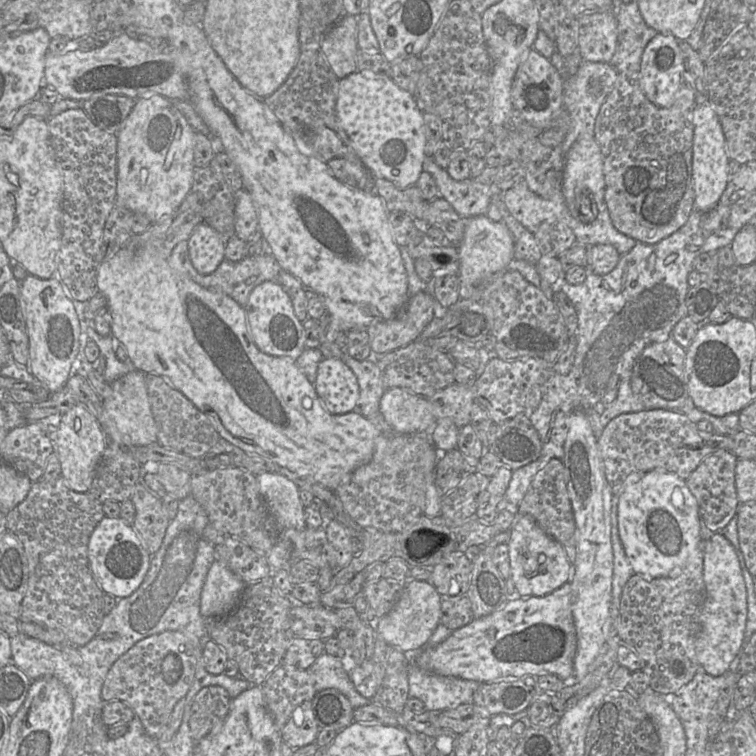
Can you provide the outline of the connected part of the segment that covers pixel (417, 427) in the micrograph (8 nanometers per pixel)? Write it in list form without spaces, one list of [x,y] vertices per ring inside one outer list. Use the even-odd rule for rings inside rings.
[[[399,387],[386,389],[379,407],[385,421],[399,434],[429,432],[437,420],[428,398]]]

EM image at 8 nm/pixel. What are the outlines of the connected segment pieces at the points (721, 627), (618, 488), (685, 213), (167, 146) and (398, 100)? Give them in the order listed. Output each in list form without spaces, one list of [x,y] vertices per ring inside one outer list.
[[[714,533],[705,543],[703,576],[706,600],[700,615],[700,631],[695,639],[699,665],[711,676],[725,673],[743,644],[747,620],[747,591],[740,563],[733,545],[721,533]]]
[[[643,410],[613,418],[597,439],[613,496],[620,496],[627,486],[654,469],[673,472],[686,481],[705,457],[721,449],[729,449],[727,435],[699,431],[696,423],[679,410]]]
[[[679,41],[683,57],[684,83],[670,107],[654,105],[640,85],[639,71],[618,72],[617,79],[596,117],[593,138],[600,147],[605,180],[605,202],[616,230],[637,242],[656,244],[679,230],[695,209],[692,175],[694,125],[692,115],[698,104],[708,101],[705,63],[687,41]]]
[[[161,95],[136,99],[123,127],[117,133],[116,202],[132,212],[139,212],[158,222],[172,214],[188,194],[194,172],[194,129],[172,101]]]
[[[357,70],[338,81],[337,119],[351,141],[355,155],[374,178],[383,178],[405,189],[416,185],[423,171],[426,143],[423,112],[413,95],[399,87],[392,78],[368,70]]]

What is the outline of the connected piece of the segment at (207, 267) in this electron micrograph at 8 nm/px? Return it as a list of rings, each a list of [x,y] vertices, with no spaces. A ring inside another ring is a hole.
[[[208,224],[196,225],[187,240],[194,268],[201,274],[214,272],[225,259],[225,242],[222,235]]]

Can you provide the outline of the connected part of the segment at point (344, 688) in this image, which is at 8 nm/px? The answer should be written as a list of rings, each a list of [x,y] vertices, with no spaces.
[[[327,653],[320,655],[307,669],[313,678],[317,691],[333,688],[343,693],[350,701],[353,708],[367,705],[370,699],[362,696],[355,688],[349,677],[351,664],[346,658],[337,658]]]

